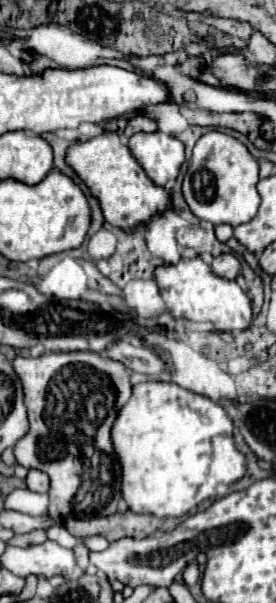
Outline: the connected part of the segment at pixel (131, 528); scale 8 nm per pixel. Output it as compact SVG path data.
M117 512L113 516L103 516L97 520L67 520L65 528L75 538L105 536L109 542L121 538L147 538L159 528L159 518L151 514Z

